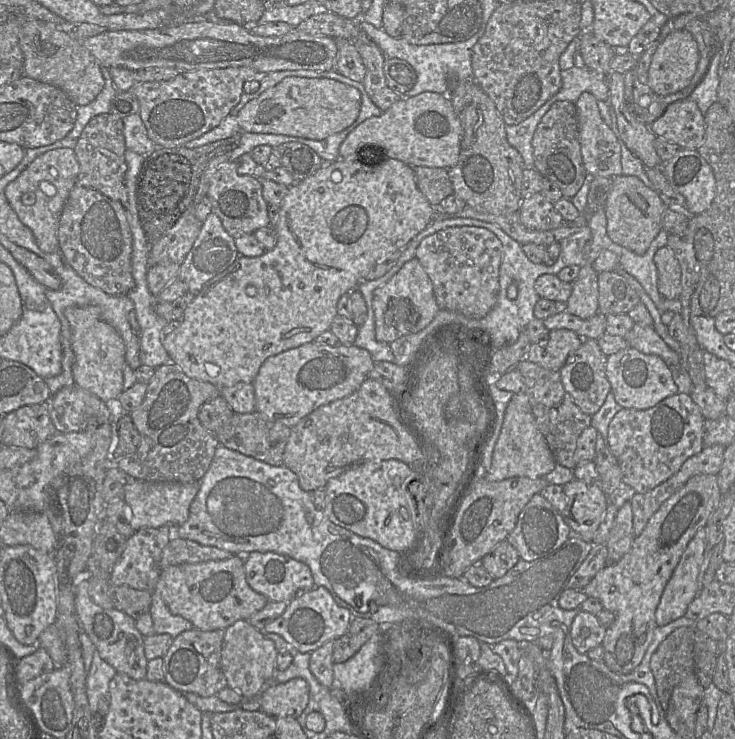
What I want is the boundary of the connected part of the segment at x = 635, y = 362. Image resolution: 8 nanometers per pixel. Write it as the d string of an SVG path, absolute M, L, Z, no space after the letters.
M631 347L608 356L606 377L616 402L625 409L646 410L678 393L671 369L660 357L643 354Z

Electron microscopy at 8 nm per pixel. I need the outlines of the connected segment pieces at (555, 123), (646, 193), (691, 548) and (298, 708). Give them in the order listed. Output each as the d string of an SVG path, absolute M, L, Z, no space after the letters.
M568 100L556 101L539 122L532 139L534 165L545 178L556 184L563 197L571 199L587 178L579 141L577 109Z
M635 176L612 177L612 185L606 200L605 215L607 234L616 244L643 255L652 241L663 229L663 214L666 206L658 194Z
M700 528L688 543L680 561L668 580L655 612L658 626L685 616L689 604L697 596L697 578L703 562L706 528Z
M303 678L284 683L269 682L260 691L261 711L272 717L294 717L298 720L309 701L309 685Z

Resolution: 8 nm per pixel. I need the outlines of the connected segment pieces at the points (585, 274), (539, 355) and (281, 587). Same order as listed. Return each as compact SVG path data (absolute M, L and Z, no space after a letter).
M592 265L582 266L572 284L572 292L565 311L581 319L589 319L598 314L598 272L593 269Z
M568 329L551 330L548 337L531 344L525 359L551 370L560 371L571 353L582 344L583 339Z
M252 552L244 556L246 581L271 602L289 602L299 593L315 587L309 566L289 556L273 552Z

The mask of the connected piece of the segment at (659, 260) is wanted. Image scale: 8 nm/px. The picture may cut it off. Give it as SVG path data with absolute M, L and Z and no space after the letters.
M666 245L654 255L658 272L658 291L668 300L677 299L682 292L681 267L674 252Z

